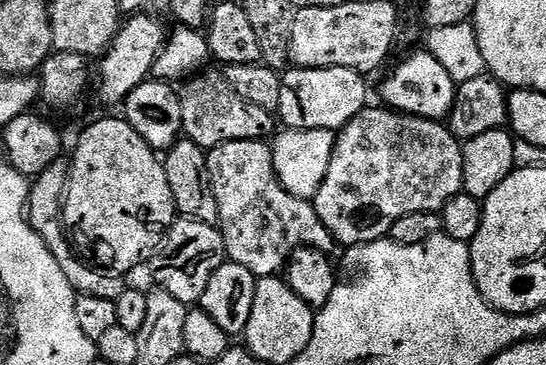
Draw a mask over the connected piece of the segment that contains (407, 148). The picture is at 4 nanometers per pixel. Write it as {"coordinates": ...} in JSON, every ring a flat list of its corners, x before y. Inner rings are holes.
{"coordinates":[[365,108,338,131,324,182,313,197,321,224,343,248,388,237,402,217,442,211,443,205,463,188,463,147,442,121,412,118,390,108,371,109]]}

